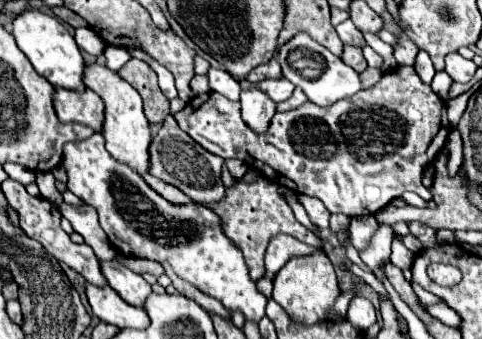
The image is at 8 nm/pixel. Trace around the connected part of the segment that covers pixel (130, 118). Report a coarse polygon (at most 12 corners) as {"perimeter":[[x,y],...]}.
{"perimeter":[[106,65],[82,81],[104,101],[108,153],[146,173],[150,125],[142,97]]}

